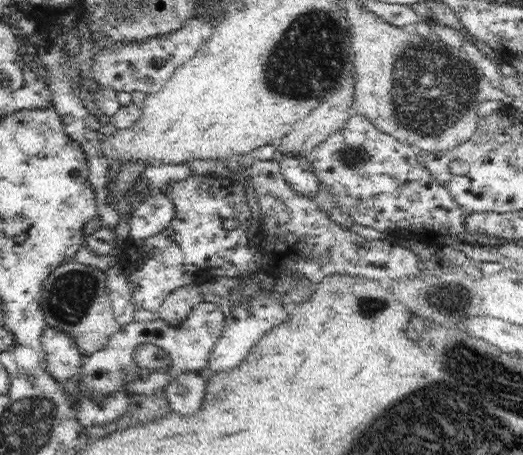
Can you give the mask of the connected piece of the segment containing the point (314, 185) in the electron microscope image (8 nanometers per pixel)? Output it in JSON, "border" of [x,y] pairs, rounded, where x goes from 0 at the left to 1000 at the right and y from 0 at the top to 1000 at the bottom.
{"border":[[[545,341],[533,356],[535,378],[549,396],[553,411],[572,424],[572,431],[597,437],[616,415],[610,391],[585,345]]]}

